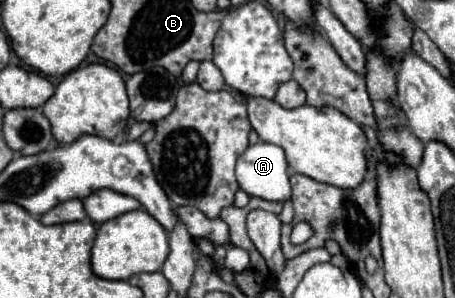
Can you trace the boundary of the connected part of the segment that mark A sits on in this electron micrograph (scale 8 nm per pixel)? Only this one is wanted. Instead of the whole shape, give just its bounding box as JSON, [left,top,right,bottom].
[237,141,291,203]

